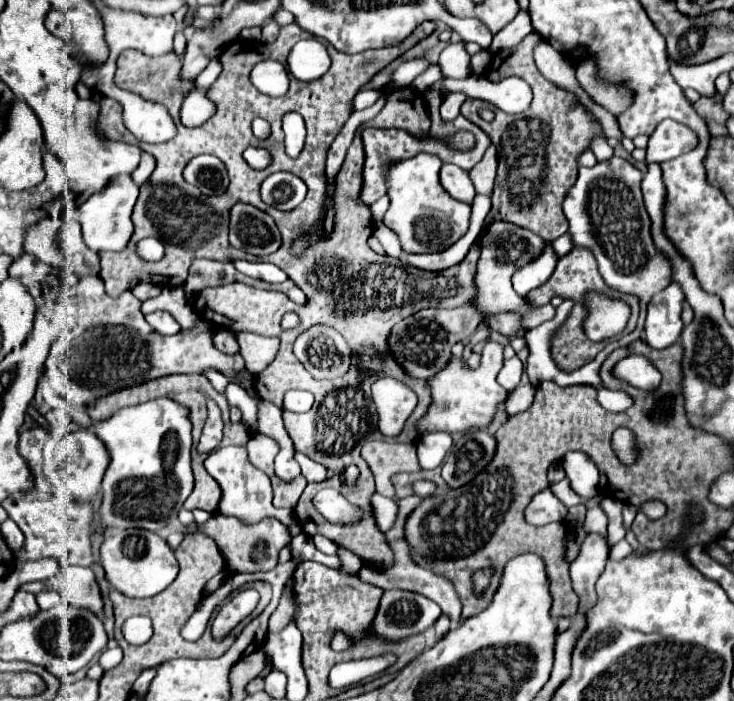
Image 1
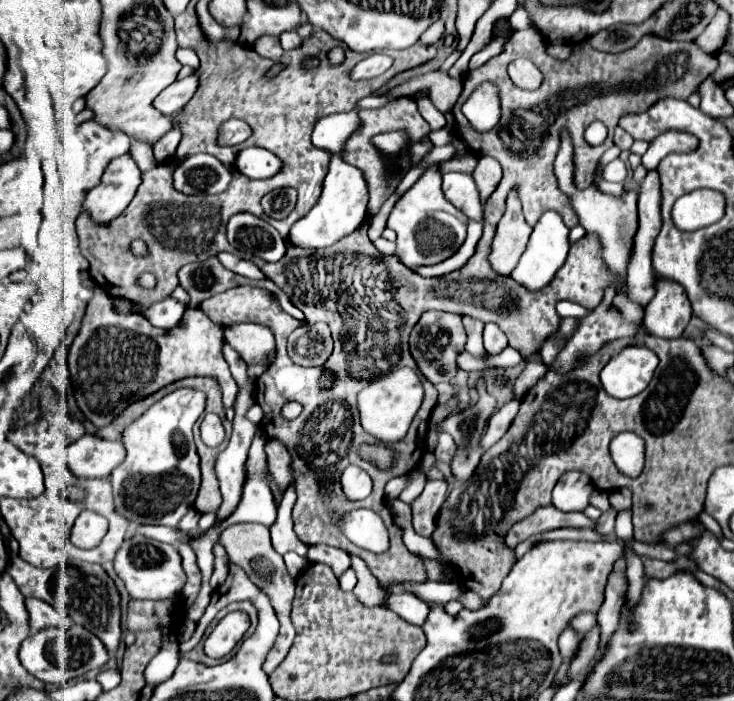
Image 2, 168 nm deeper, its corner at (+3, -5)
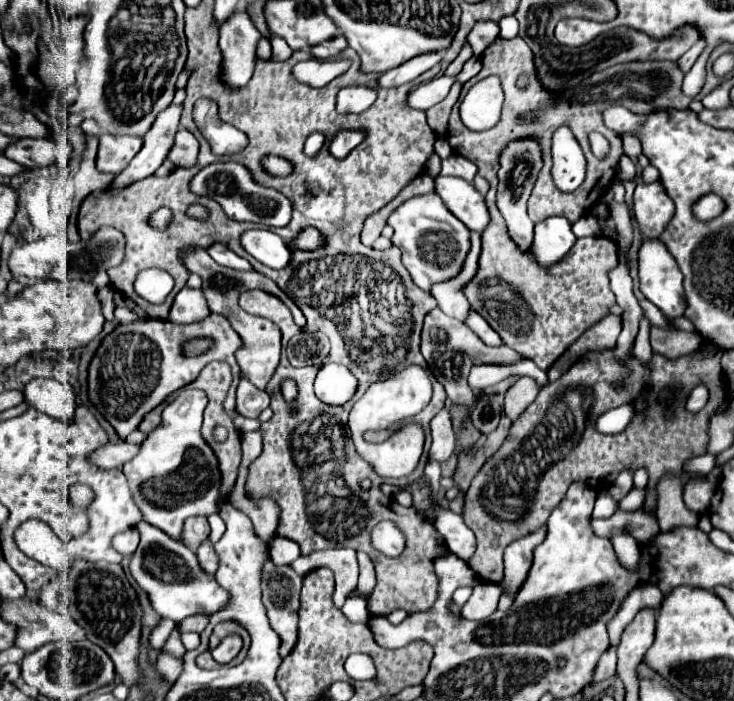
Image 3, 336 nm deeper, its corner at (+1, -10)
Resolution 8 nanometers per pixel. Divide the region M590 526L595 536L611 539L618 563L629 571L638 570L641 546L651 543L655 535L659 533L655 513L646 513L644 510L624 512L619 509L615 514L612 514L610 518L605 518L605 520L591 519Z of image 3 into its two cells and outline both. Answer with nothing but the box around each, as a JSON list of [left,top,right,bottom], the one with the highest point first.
[[590,509,659,546],[611,533,641,570]]

